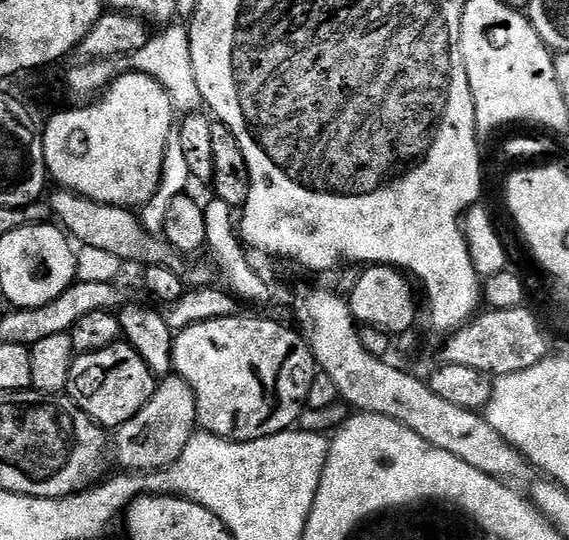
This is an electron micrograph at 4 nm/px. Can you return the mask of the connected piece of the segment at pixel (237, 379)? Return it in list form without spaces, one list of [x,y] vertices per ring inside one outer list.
[[[239,314],[230,317],[214,317],[208,321],[196,322],[186,329],[179,331],[174,337],[174,372],[182,377],[184,382],[194,391],[196,398],[196,410],[198,411],[198,424],[205,431],[216,434],[225,440],[236,442],[248,442],[249,440],[259,440],[265,436],[271,436],[277,432],[285,432],[293,429],[298,422],[298,416],[306,407],[308,390],[312,390],[312,378],[320,371],[309,344],[306,343],[305,336],[301,331],[285,328],[282,324],[277,324],[274,320],[265,320],[262,316],[246,316]]]

